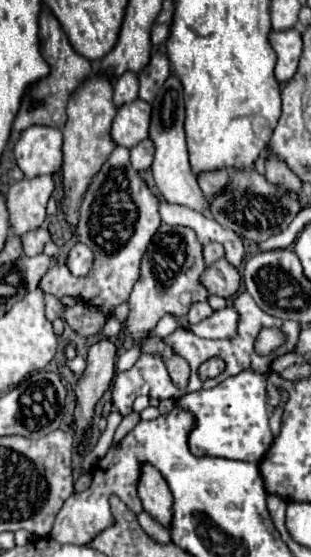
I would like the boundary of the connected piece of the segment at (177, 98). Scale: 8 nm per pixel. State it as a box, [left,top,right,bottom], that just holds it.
[150,75,206,213]

